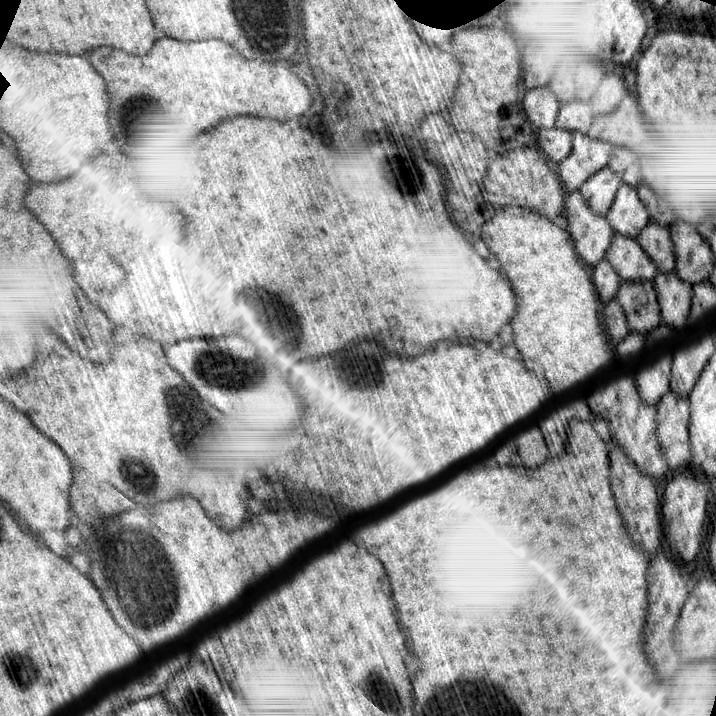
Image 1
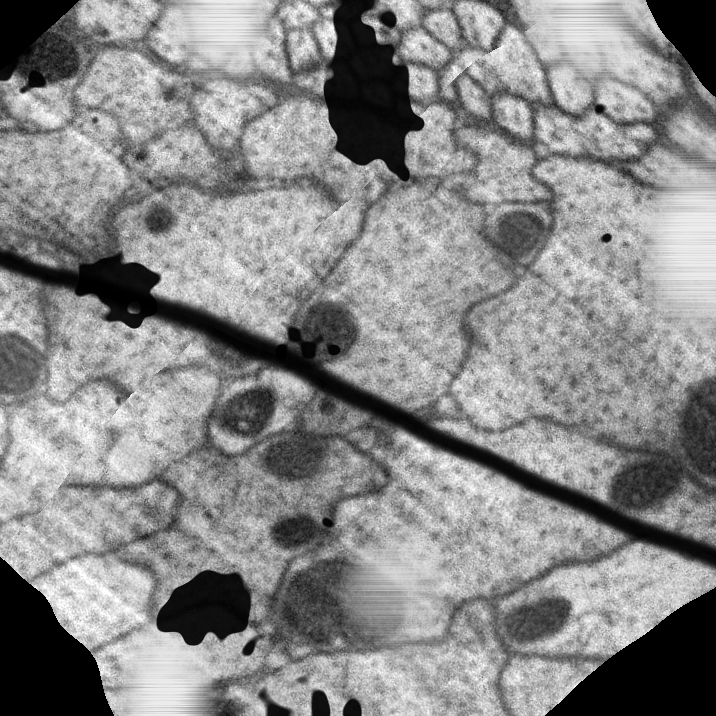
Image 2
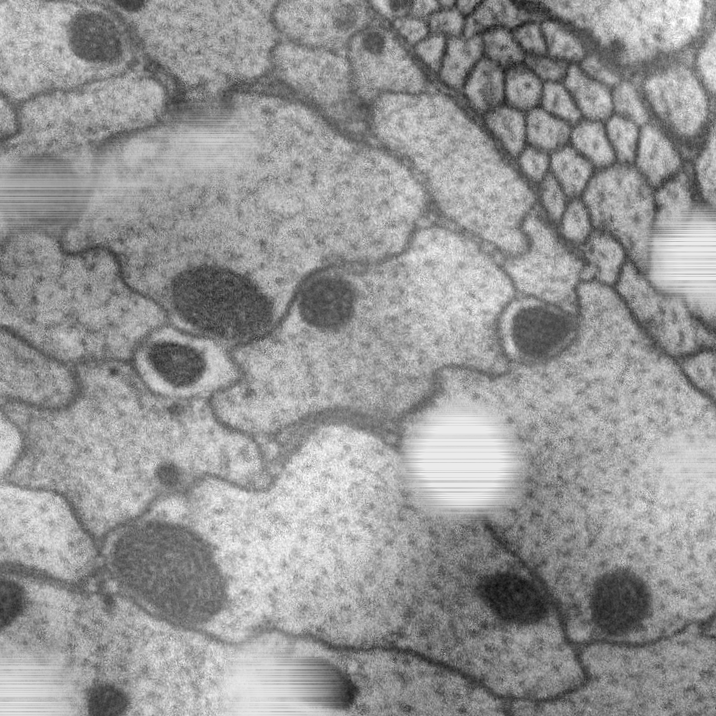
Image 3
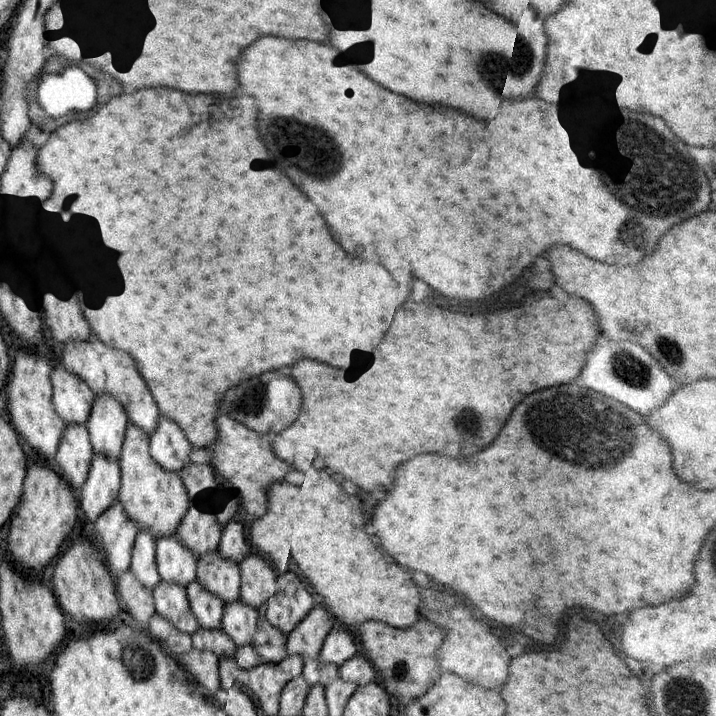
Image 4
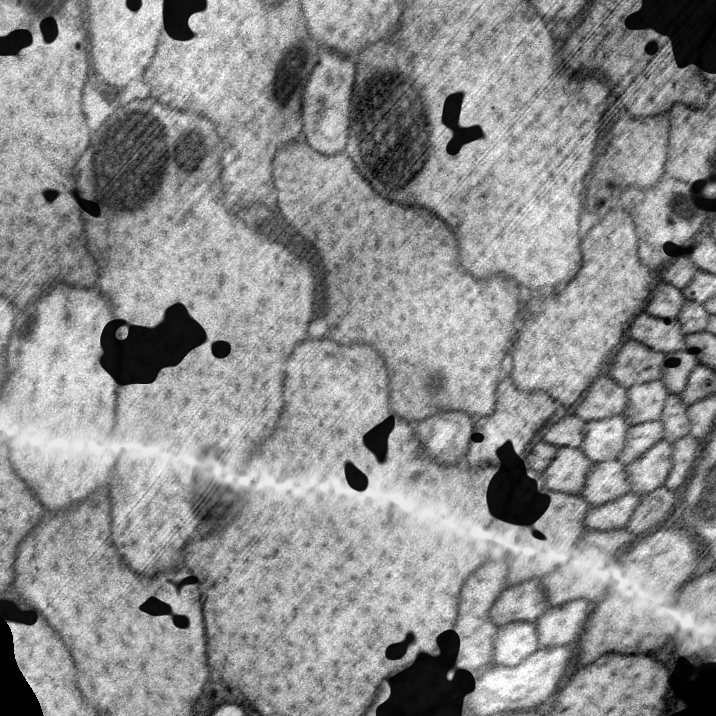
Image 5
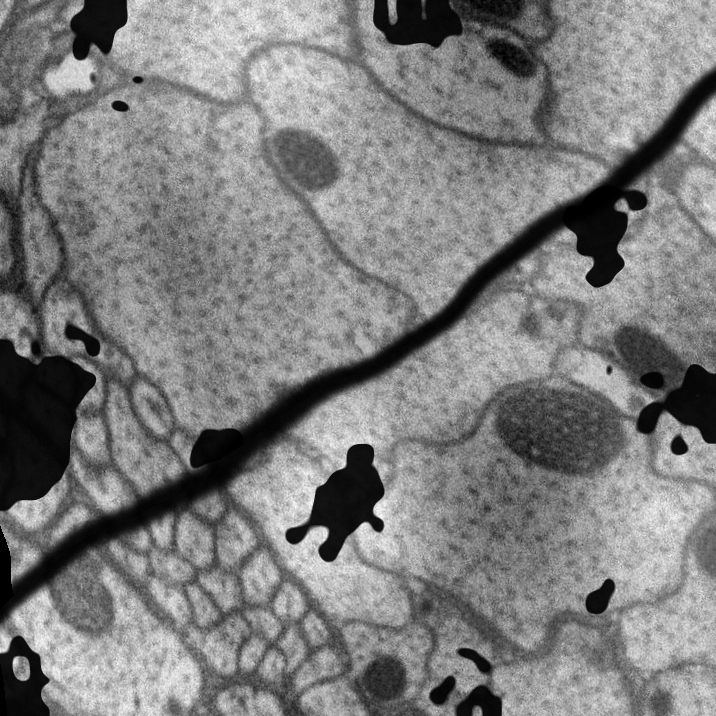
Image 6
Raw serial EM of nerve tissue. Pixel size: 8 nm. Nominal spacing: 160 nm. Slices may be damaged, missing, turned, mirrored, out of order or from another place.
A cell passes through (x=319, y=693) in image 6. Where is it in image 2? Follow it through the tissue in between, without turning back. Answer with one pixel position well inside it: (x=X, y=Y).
(x=110, y=13)

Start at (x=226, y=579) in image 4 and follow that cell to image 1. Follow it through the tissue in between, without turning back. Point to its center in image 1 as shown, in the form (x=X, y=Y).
(x=631, y=263)

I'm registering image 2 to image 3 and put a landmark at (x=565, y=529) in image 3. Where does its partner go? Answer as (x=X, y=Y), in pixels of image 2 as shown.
(x=632, y=397)

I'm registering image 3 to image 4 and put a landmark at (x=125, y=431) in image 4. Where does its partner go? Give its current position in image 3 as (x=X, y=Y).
(x=648, y=291)

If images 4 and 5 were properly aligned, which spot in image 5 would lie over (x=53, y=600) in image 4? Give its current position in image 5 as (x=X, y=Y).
(x=711, y=582)

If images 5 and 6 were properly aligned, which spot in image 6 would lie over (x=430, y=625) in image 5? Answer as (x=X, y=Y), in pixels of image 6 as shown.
(x=89, y=313)

